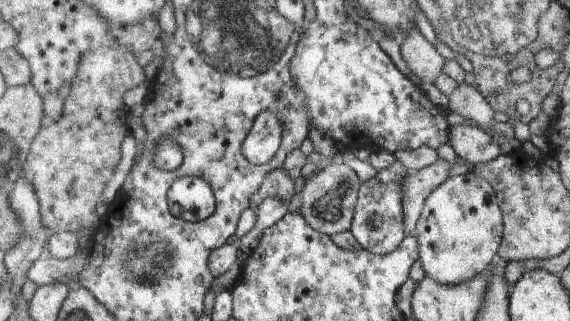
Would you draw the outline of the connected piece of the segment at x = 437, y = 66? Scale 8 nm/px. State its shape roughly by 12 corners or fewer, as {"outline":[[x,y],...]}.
{"outline":[[416,26],[401,48],[422,82],[443,74],[446,58]]}

